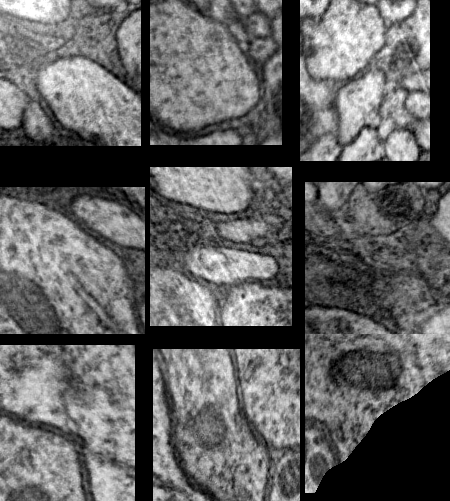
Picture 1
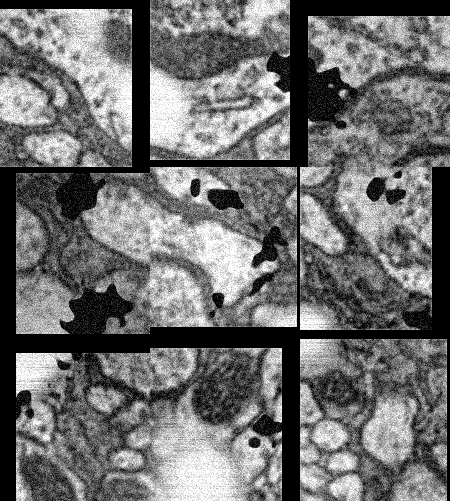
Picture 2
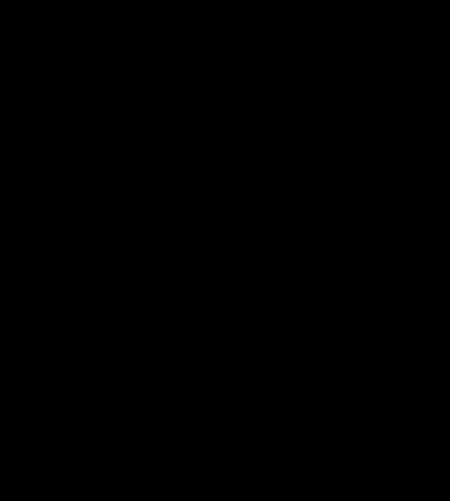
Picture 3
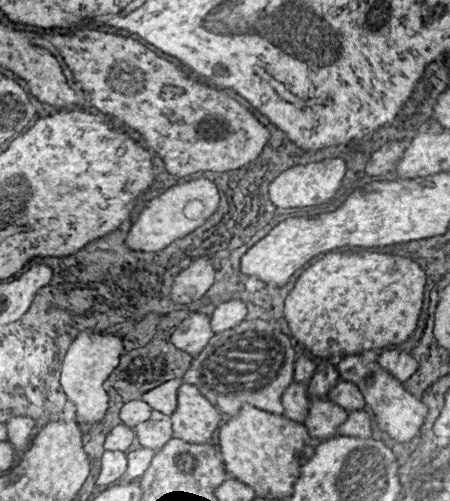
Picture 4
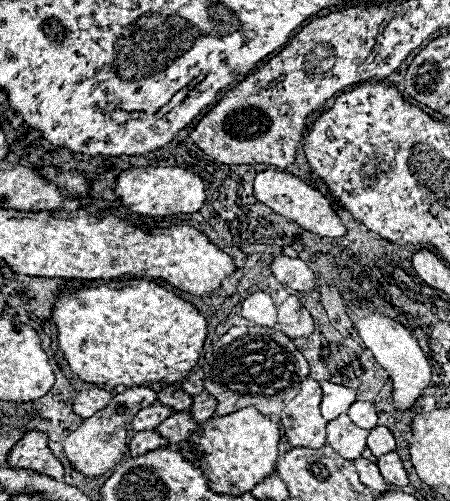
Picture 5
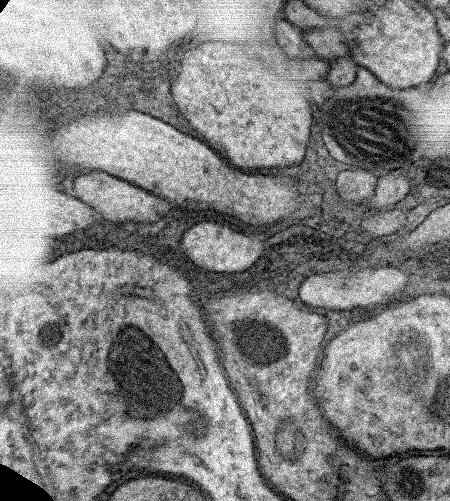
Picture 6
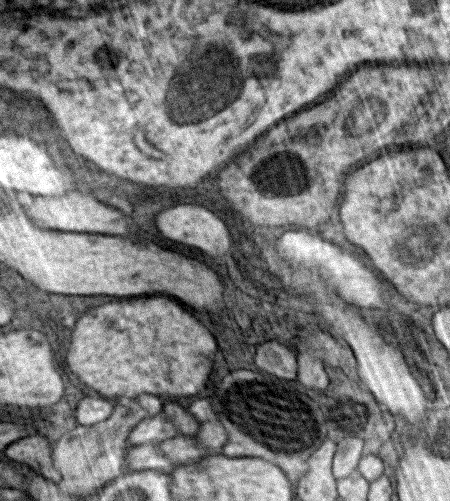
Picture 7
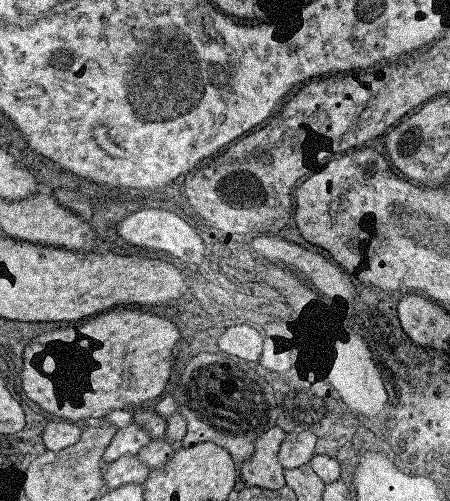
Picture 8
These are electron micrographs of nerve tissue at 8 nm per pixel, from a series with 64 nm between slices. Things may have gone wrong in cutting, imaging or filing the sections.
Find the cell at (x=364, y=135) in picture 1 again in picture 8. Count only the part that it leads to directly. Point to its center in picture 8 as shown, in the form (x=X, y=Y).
(x=298, y=447)

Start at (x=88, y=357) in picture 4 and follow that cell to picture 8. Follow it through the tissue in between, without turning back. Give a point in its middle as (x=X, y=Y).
(x=353, y=374)

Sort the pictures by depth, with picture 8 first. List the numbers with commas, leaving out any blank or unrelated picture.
8, 7, 6, 5, 4, 2, 1

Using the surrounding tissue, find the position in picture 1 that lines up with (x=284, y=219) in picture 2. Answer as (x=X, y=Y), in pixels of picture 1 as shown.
(x=209, y=239)

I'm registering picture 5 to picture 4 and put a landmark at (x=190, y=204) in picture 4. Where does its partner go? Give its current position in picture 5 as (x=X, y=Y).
(x=276, y=192)

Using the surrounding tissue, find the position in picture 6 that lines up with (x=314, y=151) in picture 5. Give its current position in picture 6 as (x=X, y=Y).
(x=342, y=345)

